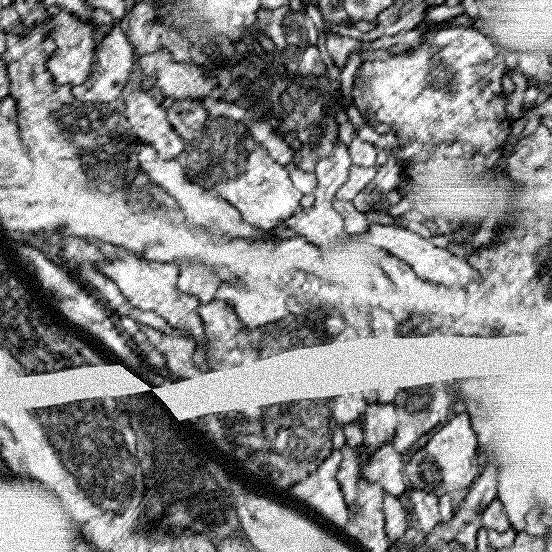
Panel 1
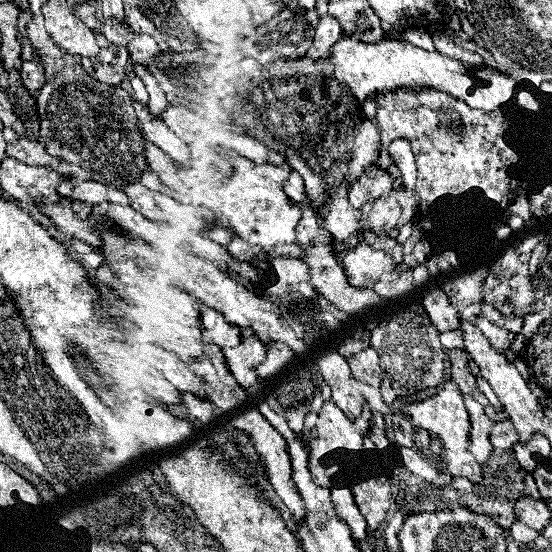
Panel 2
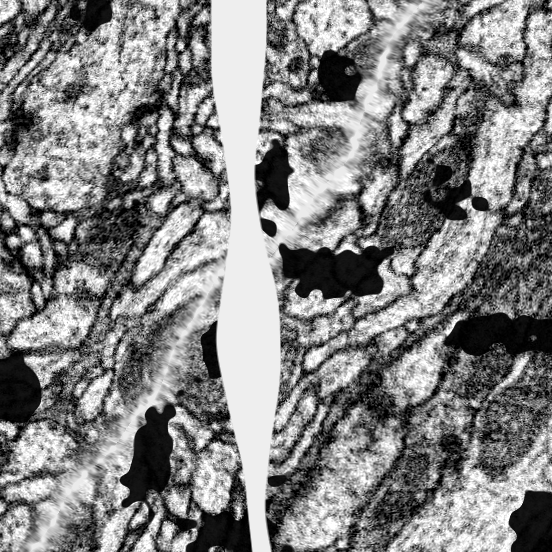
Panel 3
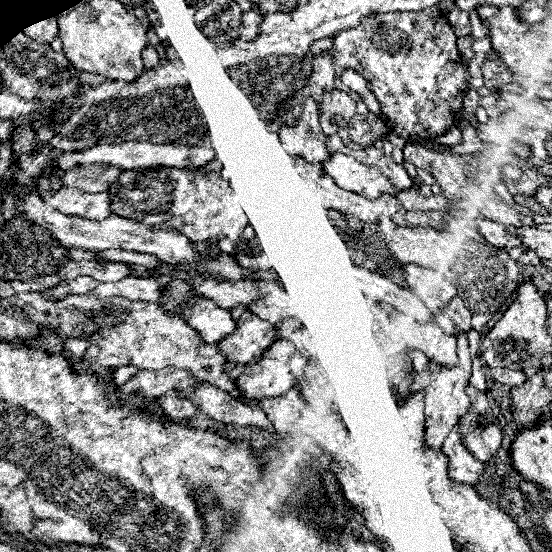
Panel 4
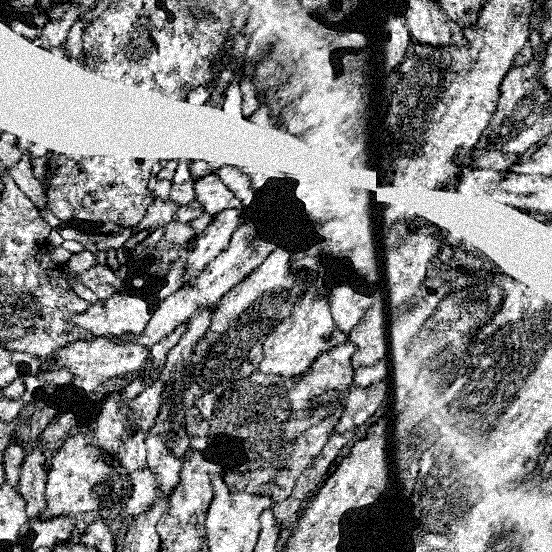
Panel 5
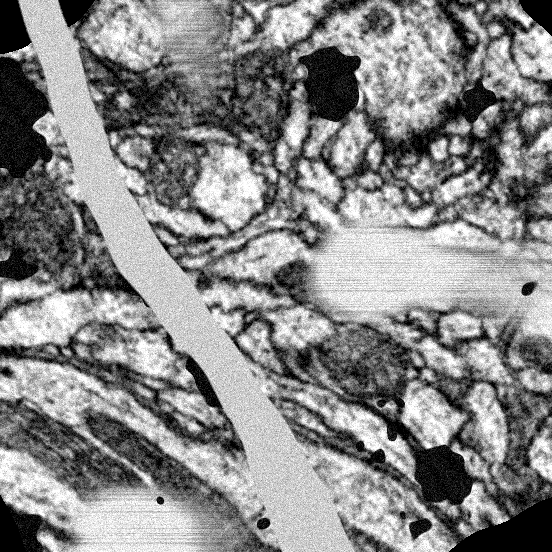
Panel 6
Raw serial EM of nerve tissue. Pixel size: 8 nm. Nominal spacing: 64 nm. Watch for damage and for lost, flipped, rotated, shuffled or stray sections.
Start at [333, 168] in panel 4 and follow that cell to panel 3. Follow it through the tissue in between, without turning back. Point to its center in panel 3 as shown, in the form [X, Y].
[67, 323]

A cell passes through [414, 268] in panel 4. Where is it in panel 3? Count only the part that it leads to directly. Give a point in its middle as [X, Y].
[89, 404]

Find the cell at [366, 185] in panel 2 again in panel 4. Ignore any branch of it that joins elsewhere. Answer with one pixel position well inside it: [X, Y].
[338, 108]

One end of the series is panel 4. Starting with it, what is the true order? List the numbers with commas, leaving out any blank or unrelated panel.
4, 2, 6, 1, 5, 3

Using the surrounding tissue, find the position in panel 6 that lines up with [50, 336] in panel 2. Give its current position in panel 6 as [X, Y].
[86, 429]

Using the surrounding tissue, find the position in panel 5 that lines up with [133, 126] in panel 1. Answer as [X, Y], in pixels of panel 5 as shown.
[397, 67]

